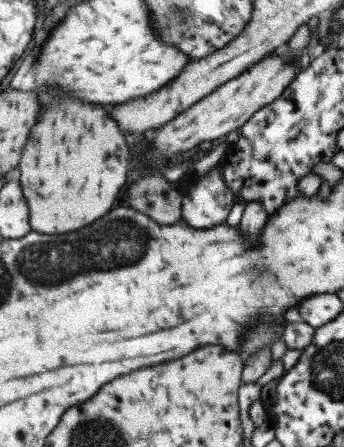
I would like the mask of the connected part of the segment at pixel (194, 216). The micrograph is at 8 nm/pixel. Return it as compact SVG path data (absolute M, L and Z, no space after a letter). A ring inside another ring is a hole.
M219 166L211 167L200 178L186 177L176 186L181 196L183 222L195 229L209 229L224 223L234 193L224 184Z

